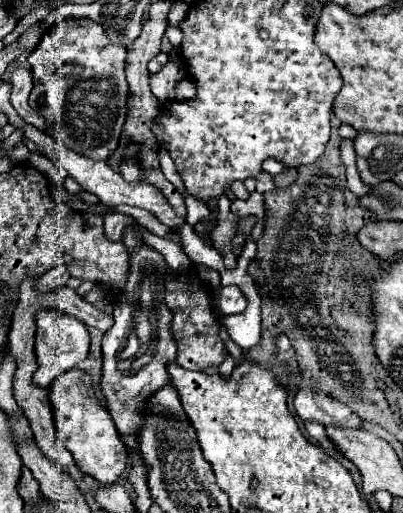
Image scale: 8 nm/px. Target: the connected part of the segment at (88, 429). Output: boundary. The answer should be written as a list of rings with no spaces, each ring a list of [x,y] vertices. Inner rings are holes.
[[[69,369],[67,373],[63,373],[51,387],[51,393],[49,393],[49,399],[53,403],[53,409],[55,409],[55,427],[57,427],[57,441],[67,447],[75,459],[75,463],[79,465],[79,469],[87,475],[91,475],[93,479],[97,479],[99,483],[115,483],[119,479],[119,475],[123,473],[123,469],[127,467],[127,461],[129,461],[129,453],[127,453],[127,447],[121,439],[121,435],[117,433],[117,427],[113,425],[113,419],[111,419],[111,413],[105,405],[99,403],[97,397],[93,397],[91,393],[95,393],[95,387],[91,383],[91,375],[81,371],[81,369]]]

